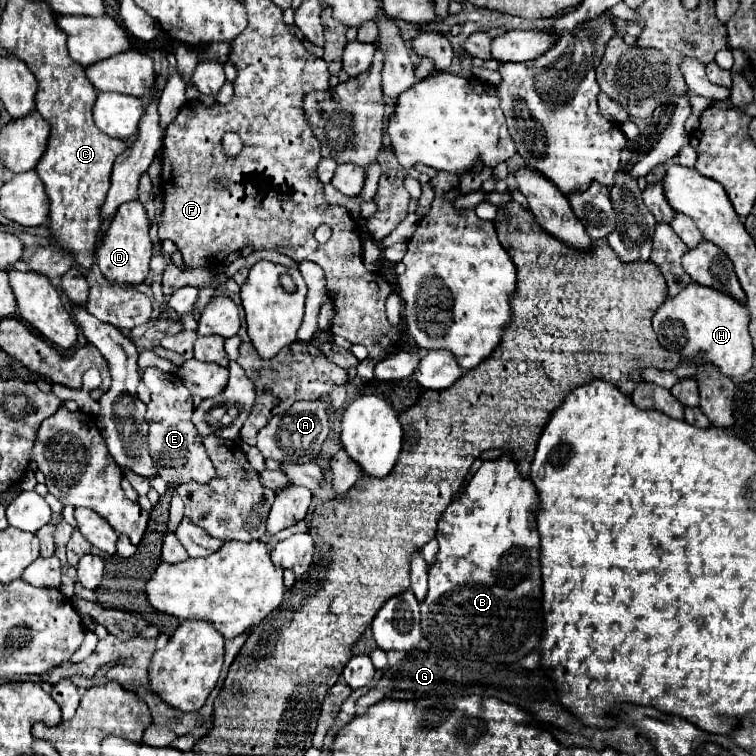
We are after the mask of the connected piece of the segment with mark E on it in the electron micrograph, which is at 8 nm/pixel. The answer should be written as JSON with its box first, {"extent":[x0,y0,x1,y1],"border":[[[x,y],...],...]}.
{"extent":[143,367,215,487],"border":[[[157,367],[145,369],[143,377],[147,389],[151,391],[151,401],[145,415],[145,421],[151,421],[151,457],[157,461],[157,465],[161,465],[161,479],[167,481],[169,487],[189,481],[207,483],[215,475],[215,469],[205,453],[201,435],[191,421],[193,397],[189,389],[185,389],[185,383],[177,375],[163,373]]]}

